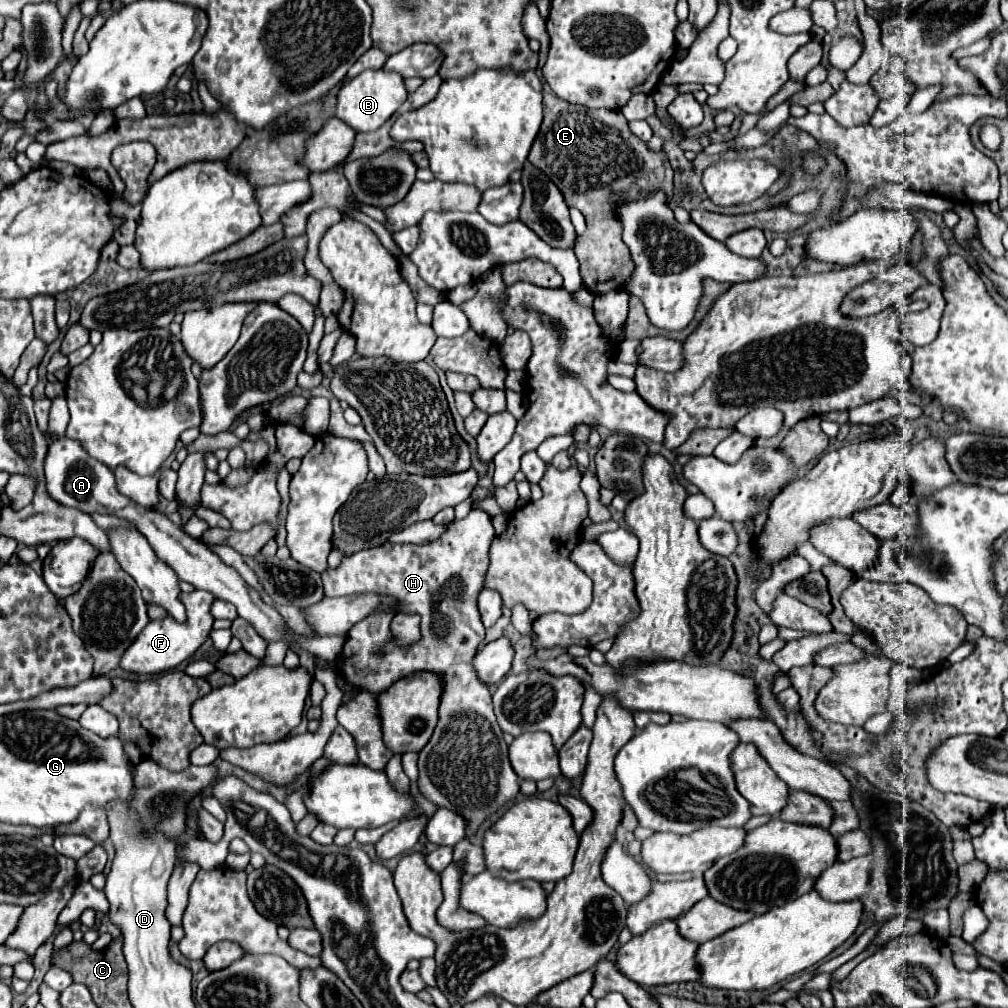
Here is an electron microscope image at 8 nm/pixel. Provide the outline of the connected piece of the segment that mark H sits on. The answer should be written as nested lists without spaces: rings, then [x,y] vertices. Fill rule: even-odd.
[[[472,510],[464,520],[454,520],[450,528],[434,542],[428,542],[426,546],[414,546],[414,544],[380,544],[370,550],[362,550],[350,558],[344,558],[342,564],[334,570],[326,570],[322,574],[324,582],[324,594],[326,596],[350,596],[350,594],[386,594],[396,600],[394,608],[380,610],[378,614],[366,616],[362,622],[354,624],[348,632],[346,648],[340,654],[340,662],[356,662],[360,658],[358,668],[354,666],[356,676],[342,676],[346,684],[358,688],[358,690],[370,690],[372,694],[378,694],[390,686],[392,680],[400,680],[412,672],[434,672],[442,678],[442,698],[438,706],[438,726],[434,728],[434,734],[430,742],[418,752],[418,790],[424,798],[434,802],[438,808],[454,810],[466,820],[466,838],[472,838],[480,824],[496,810],[490,808],[502,808],[506,802],[510,802],[518,790],[520,790],[520,778],[512,770],[508,760],[508,744],[504,742],[502,730],[496,722],[496,716],[492,712],[492,692],[486,684],[482,684],[472,668],[472,658],[478,652],[480,642],[486,636],[486,628],[482,626],[480,610],[478,610],[478,594],[484,588],[486,580],[486,566],[490,564],[490,544],[494,540],[494,526],[484,510]],[[394,614],[418,614],[420,616],[420,640],[408,646],[400,646],[394,640],[394,634],[390,630],[390,622]]]

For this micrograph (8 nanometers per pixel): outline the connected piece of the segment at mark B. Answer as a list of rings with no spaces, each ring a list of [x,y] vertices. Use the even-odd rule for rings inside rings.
[[[366,70],[350,78],[338,92],[336,98],[336,118],[346,122],[356,132],[374,132],[378,130],[406,100],[408,92],[404,88],[404,78],[396,72],[384,70]]]

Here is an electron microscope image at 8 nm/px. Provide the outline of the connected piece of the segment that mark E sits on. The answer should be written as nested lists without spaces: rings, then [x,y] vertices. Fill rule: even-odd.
[[[550,92],[542,98],[544,120],[534,140],[528,160],[540,168],[562,192],[570,208],[578,208],[586,218],[586,232],[578,236],[574,254],[580,262],[580,276],[592,294],[620,290],[634,268],[630,252],[624,246],[618,218],[610,214],[610,194],[626,194],[626,198],[642,198],[650,190],[662,190],[666,204],[672,202],[674,184],[672,168],[664,152],[648,150],[646,142],[628,130],[628,122],[618,110],[594,110],[570,104]]]

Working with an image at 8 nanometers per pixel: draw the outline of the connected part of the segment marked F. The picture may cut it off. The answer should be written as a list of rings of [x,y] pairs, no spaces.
[[[194,590],[192,594],[182,594],[182,602],[188,608],[188,620],[184,624],[178,624],[172,616],[166,616],[164,620],[150,622],[122,654],[120,668],[132,674],[160,674],[176,668],[180,662],[190,658],[212,630],[212,622],[214,622],[214,618],[210,616],[212,600],[214,596],[210,592]]]

